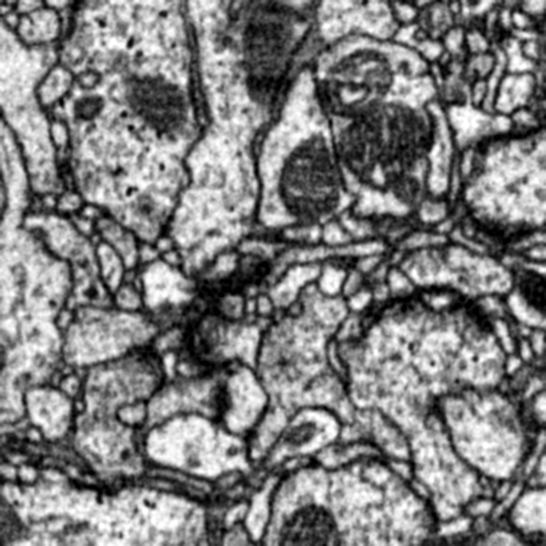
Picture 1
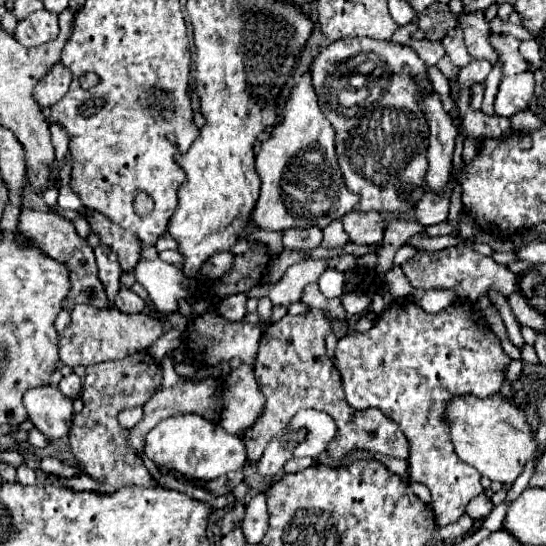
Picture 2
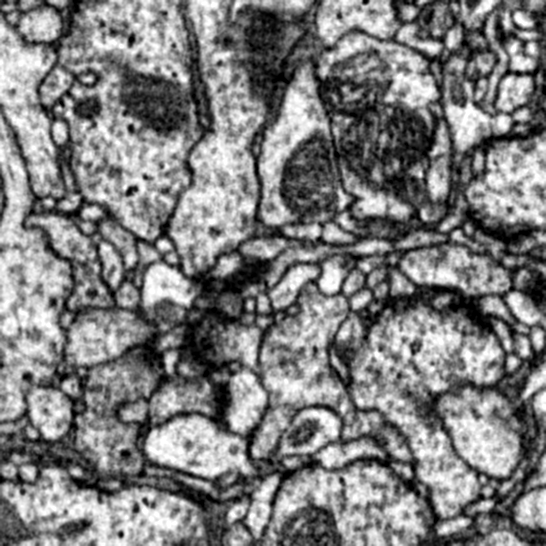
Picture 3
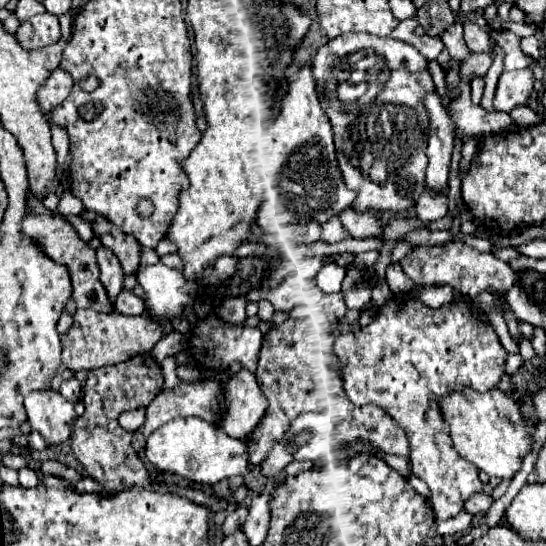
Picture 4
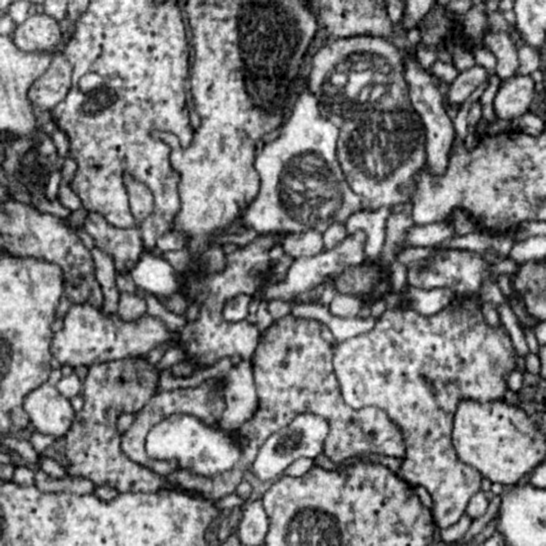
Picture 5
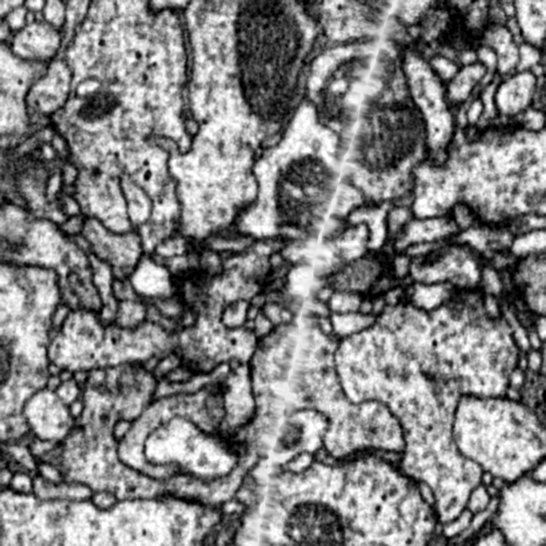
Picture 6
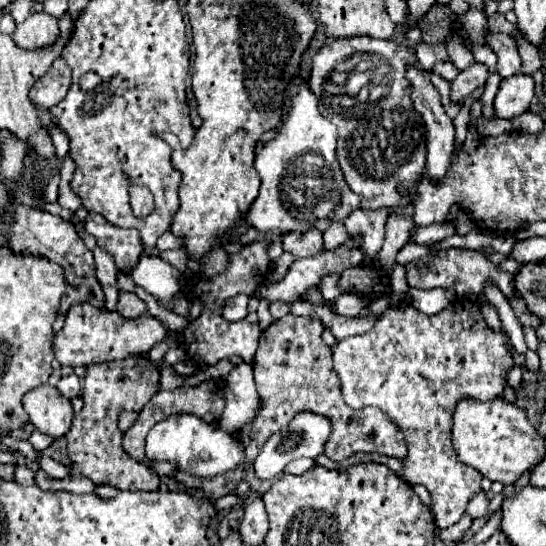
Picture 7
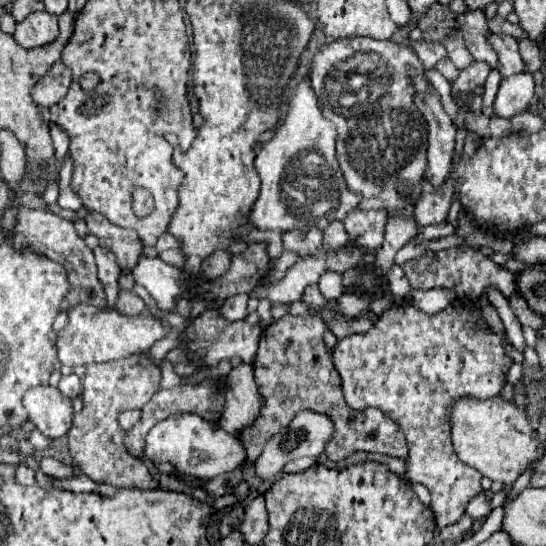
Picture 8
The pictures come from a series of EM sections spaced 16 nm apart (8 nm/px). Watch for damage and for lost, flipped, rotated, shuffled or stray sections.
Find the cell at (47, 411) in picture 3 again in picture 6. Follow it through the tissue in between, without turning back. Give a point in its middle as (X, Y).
(51, 419)

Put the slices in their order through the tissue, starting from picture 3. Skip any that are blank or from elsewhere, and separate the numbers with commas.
3, 1, 4, 2, 8, 7, 5, 6

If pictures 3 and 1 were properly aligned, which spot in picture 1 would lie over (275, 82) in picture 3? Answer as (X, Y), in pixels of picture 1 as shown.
(275, 82)

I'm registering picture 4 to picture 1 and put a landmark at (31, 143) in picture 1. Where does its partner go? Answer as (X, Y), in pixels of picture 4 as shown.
(32, 147)

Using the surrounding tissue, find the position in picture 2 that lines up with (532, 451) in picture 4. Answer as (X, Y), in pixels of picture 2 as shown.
(533, 455)

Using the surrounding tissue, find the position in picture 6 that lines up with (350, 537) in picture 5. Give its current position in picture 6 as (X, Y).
(351, 532)

